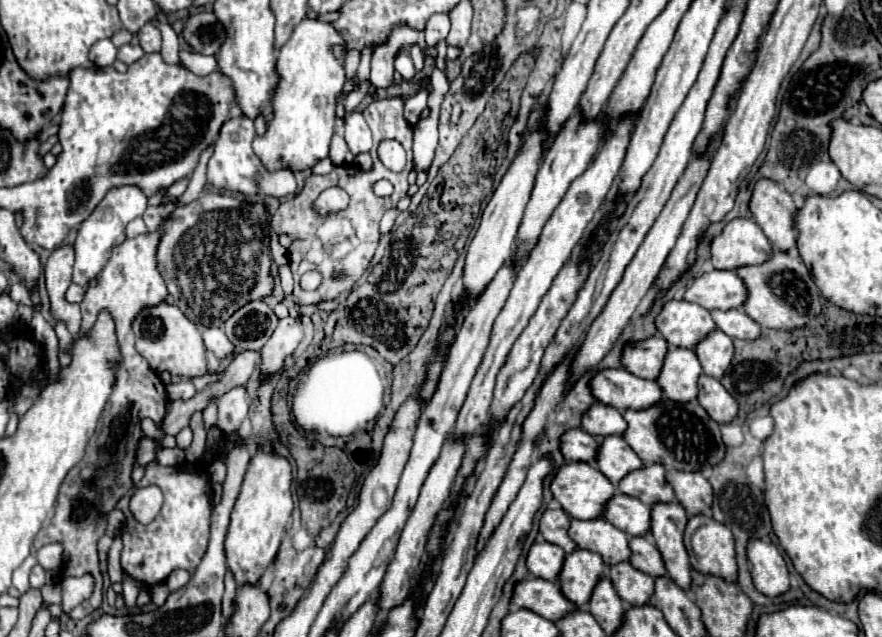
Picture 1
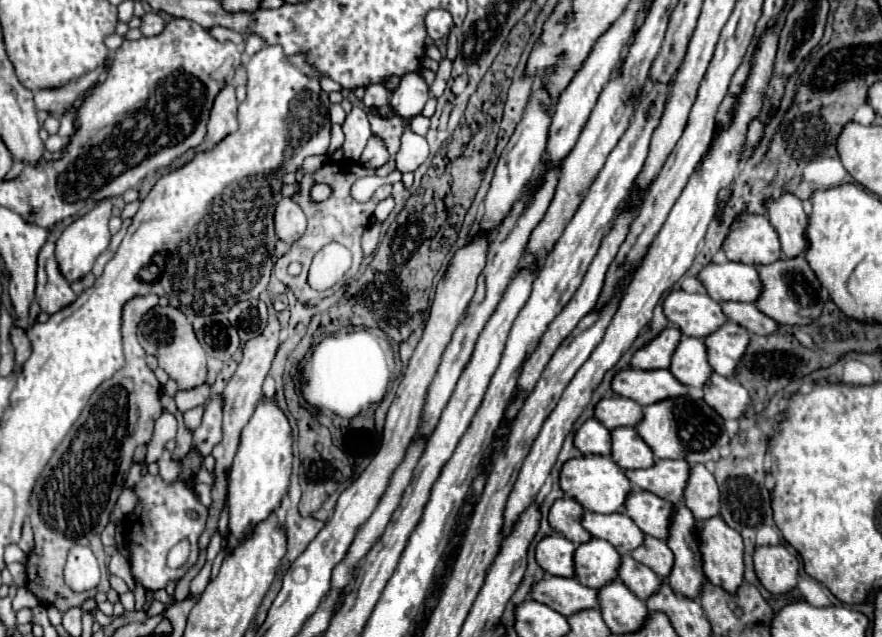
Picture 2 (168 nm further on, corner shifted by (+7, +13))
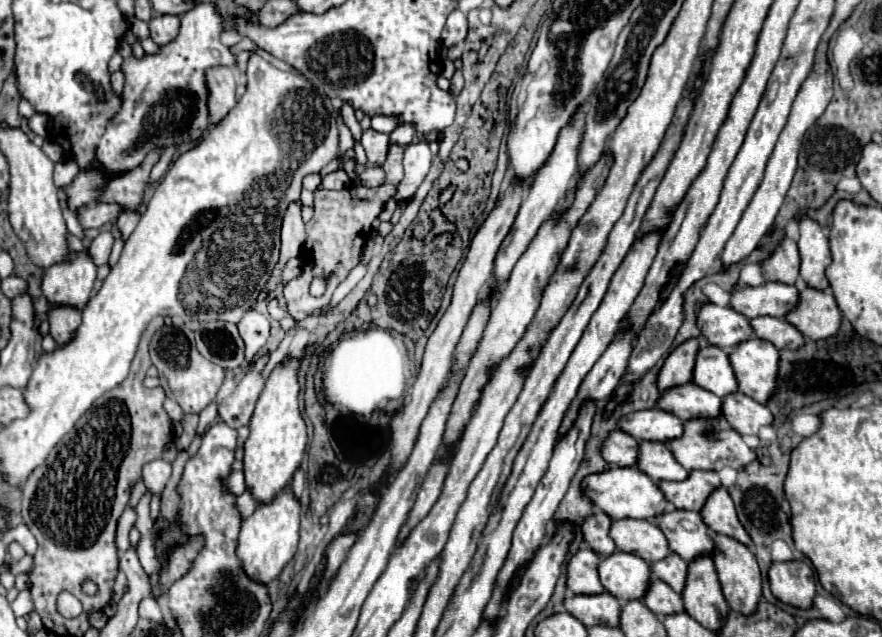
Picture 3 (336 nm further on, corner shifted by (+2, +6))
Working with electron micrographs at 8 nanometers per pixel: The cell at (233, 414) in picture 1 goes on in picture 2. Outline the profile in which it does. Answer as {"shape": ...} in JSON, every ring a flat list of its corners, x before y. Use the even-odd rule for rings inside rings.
{"shape":[[213,395,207,409,205,409,205,415,203,415,203,423,199,429,193,431,193,443,197,447,197,451,205,457,213,451,213,447,221,441,221,397,219,395]]}

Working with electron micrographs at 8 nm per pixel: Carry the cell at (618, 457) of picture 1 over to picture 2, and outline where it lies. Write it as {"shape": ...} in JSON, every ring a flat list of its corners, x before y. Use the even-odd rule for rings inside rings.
{"shape":[[619,427,611,431,613,449,611,459,623,469,647,469,655,465,651,447,639,437,633,427]]}

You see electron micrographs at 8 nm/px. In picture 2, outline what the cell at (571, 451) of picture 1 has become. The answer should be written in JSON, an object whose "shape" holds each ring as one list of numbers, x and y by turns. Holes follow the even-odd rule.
{"shape":[[595,417,587,419,575,433,575,447,585,455,611,455,611,431]]}

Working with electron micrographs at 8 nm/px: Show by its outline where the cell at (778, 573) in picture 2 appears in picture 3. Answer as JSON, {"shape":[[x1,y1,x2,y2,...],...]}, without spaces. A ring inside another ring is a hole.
{"shape":[[790,560,790,562,772,562,768,568,768,582,772,594,790,606,810,608,812,598,816,594,814,574,806,562]]}

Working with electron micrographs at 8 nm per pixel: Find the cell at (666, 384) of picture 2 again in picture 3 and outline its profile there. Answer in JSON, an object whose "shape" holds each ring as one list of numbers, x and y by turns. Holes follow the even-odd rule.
{"shape":[[692,382,688,386,676,386,676,390,662,390,656,400,656,408,668,410,680,420,690,420,698,416,718,418,720,406,722,398]]}

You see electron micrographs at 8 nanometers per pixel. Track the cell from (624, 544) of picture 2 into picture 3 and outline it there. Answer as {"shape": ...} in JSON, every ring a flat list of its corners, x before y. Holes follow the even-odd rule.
{"shape":[[616,520,612,522,610,538,616,542,618,550,638,554,646,562,662,560,670,552,664,534,650,520]]}

